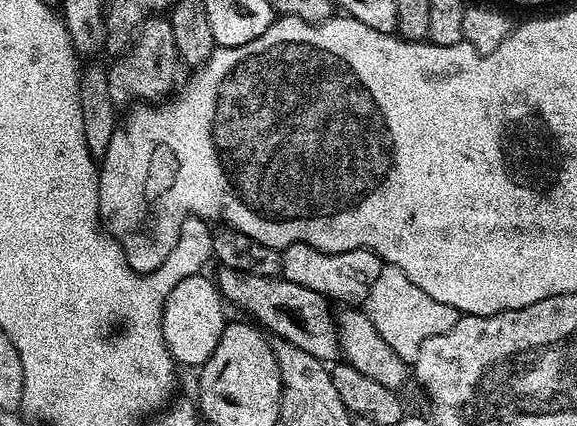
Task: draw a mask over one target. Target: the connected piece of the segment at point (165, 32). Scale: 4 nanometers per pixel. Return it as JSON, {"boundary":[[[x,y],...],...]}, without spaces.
{"boundary":[[[162,16],[147,18],[138,27],[136,37],[126,53],[115,62],[118,63],[109,67],[107,76],[108,92],[111,93],[115,107],[154,104],[165,99],[175,89],[174,81],[178,78],[178,66],[180,67],[172,24]]]}

